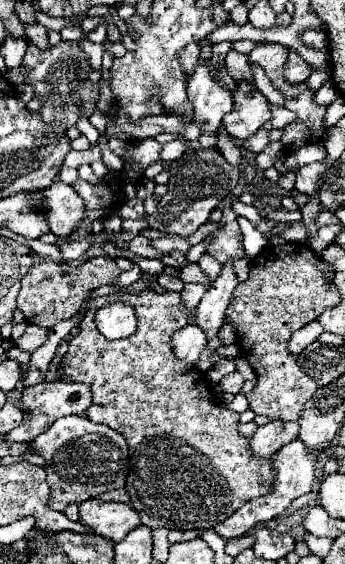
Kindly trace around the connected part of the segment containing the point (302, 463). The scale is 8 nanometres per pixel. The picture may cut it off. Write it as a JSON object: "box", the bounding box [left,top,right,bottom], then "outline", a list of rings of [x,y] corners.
{"box":[215,439,317,539],"outline":[[[299,439],[287,443],[285,447],[281,447],[277,453],[275,453],[275,461],[273,461],[273,469],[277,469],[277,479],[275,479],[275,485],[273,485],[273,491],[265,497],[257,497],[257,499],[251,499],[249,503],[245,503],[239,511],[235,511],[229,519],[225,519],[223,523],[215,525],[215,531],[223,537],[223,539],[235,539],[235,537],[243,537],[249,533],[249,529],[261,525],[261,523],[267,523],[271,519],[275,519],[279,513],[283,513],[293,499],[305,495],[311,491],[313,487],[313,479],[315,479],[315,467],[317,467],[317,455],[311,455],[303,443],[299,443]]]}

